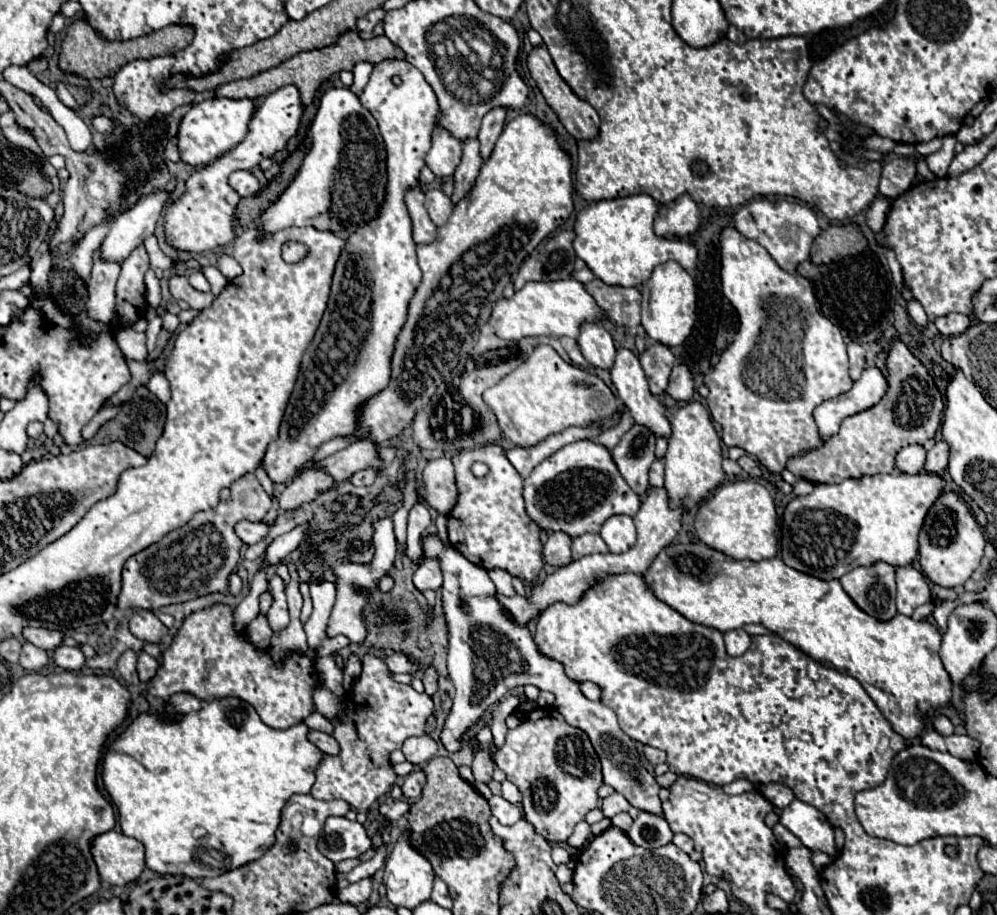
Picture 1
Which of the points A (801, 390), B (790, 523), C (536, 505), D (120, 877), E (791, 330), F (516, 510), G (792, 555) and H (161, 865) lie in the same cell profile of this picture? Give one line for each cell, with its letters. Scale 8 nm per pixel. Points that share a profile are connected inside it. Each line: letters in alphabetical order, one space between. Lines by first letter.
A E
B G
C
D
F
H

